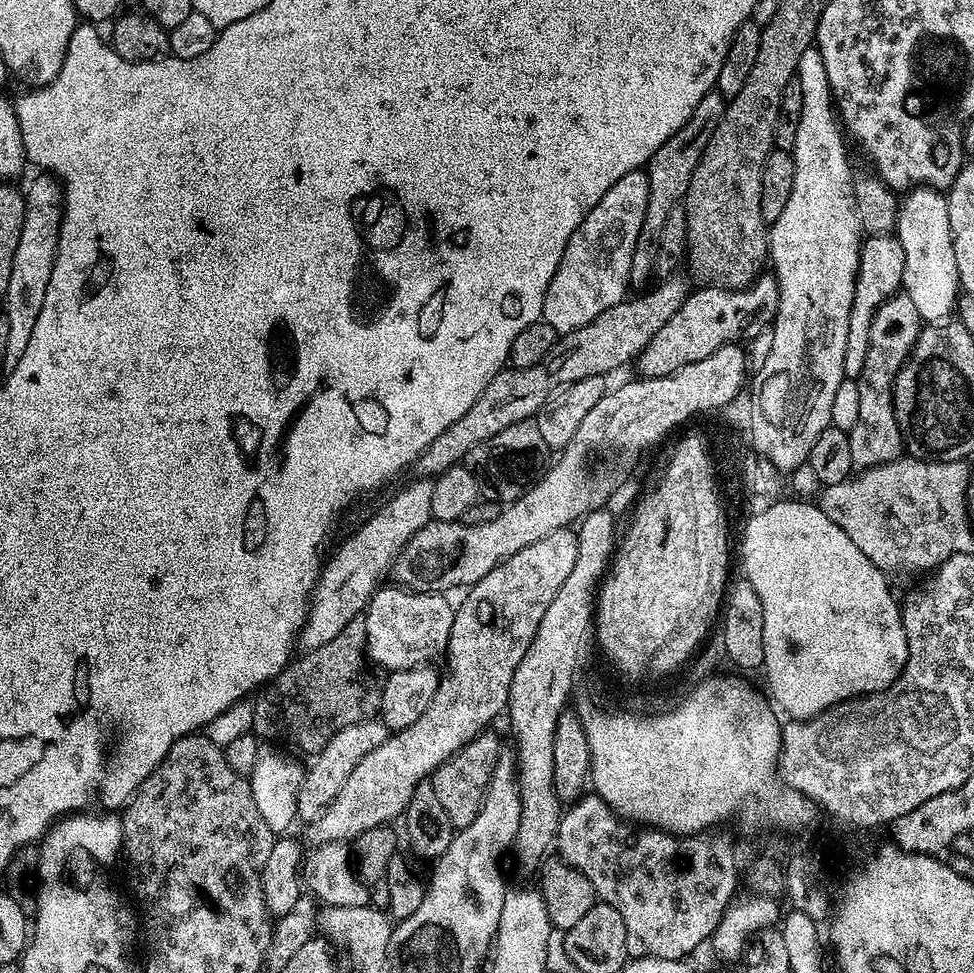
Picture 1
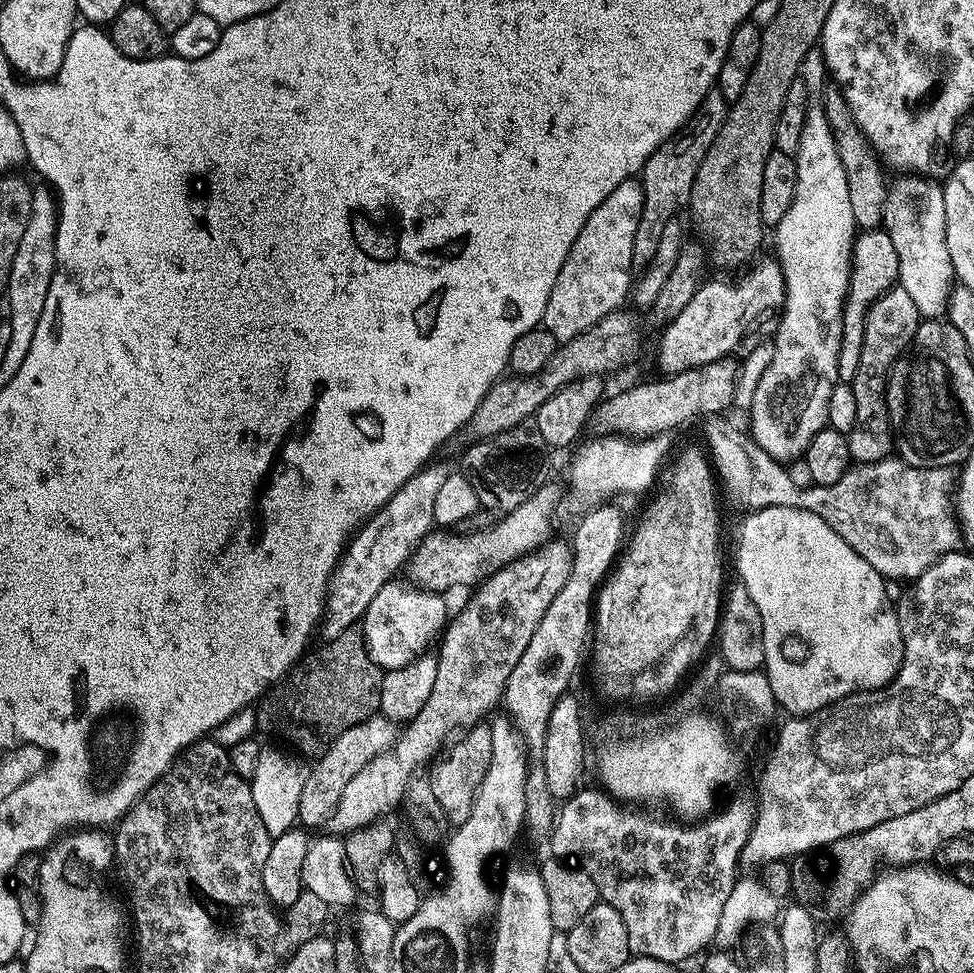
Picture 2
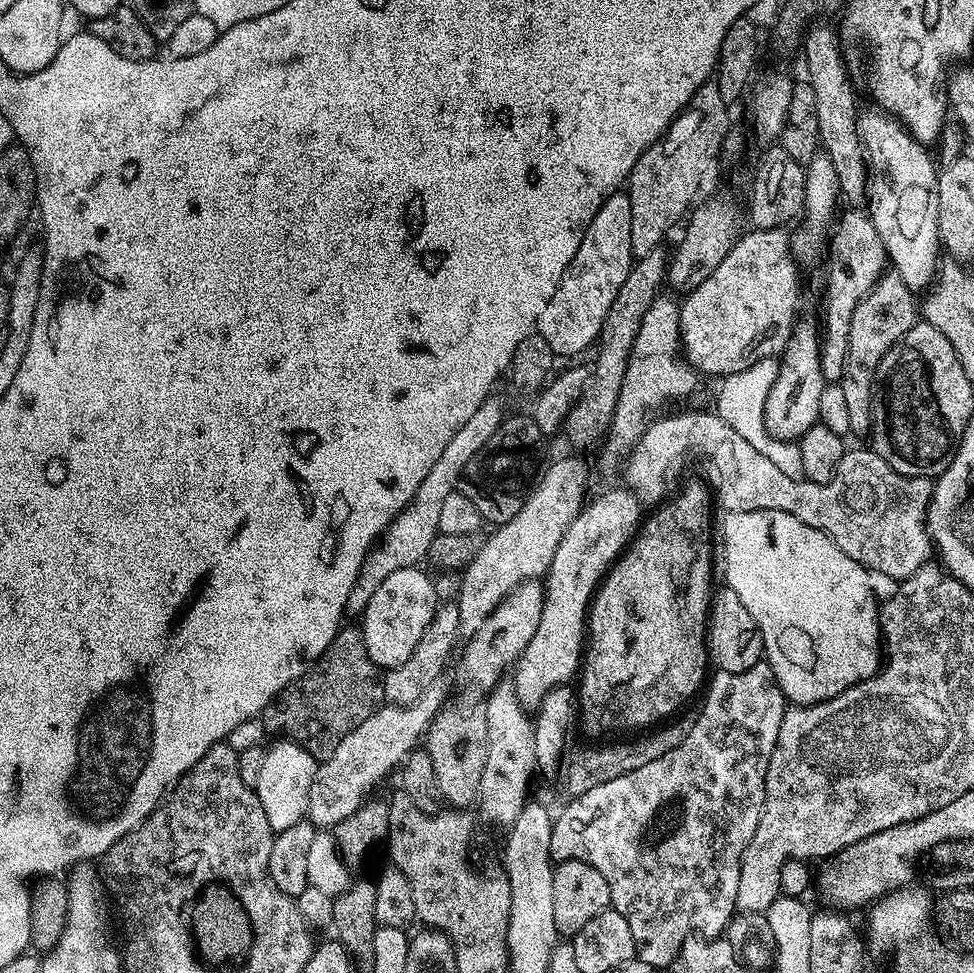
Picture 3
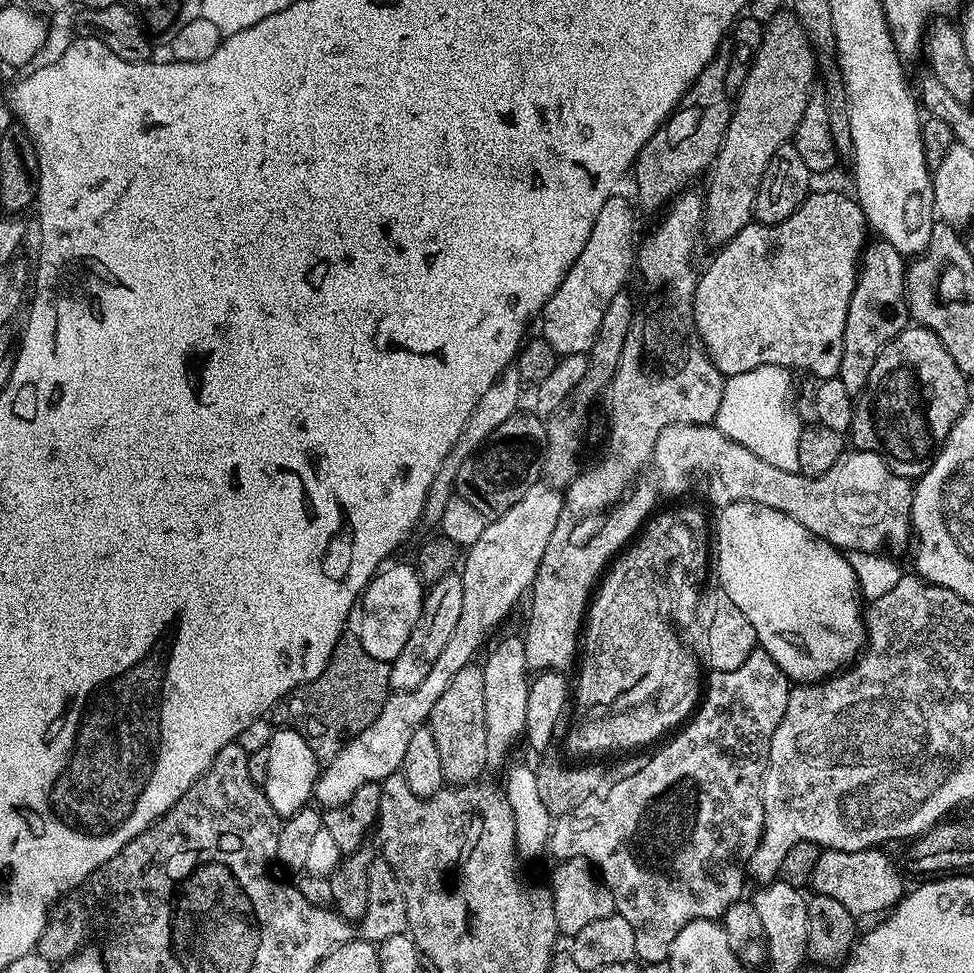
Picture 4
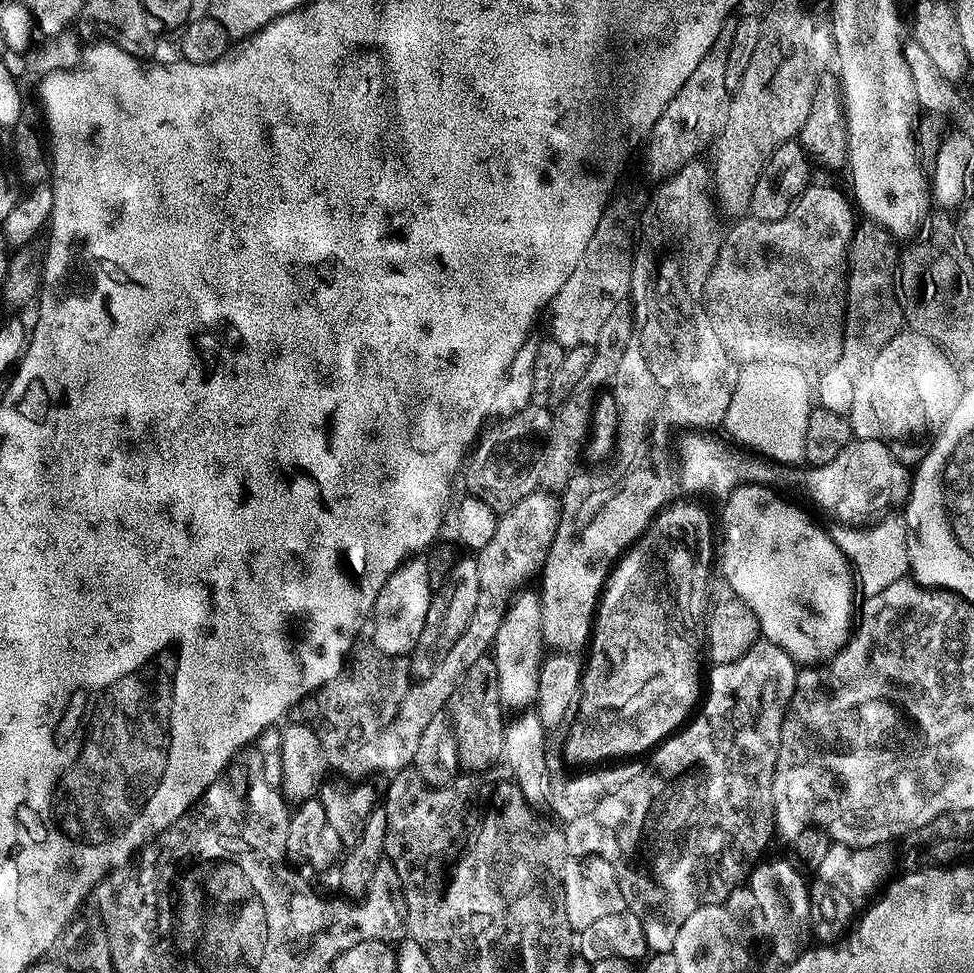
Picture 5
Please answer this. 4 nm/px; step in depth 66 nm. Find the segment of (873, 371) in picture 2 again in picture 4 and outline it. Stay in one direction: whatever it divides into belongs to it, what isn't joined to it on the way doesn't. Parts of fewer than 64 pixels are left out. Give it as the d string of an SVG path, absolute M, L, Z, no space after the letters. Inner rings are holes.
M876 238L860 253L856 289L846 310L846 334L842 338L842 366L838 379L850 394L863 393L872 378L872 367L882 350L901 330L909 327L908 298L904 290L906 260L890 242Z

